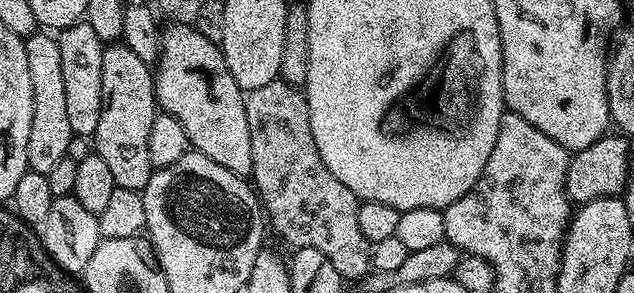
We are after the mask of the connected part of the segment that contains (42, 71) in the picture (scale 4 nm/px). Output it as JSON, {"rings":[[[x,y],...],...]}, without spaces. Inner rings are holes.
{"rings":[[[50,33],[25,36],[28,78],[32,80],[32,129],[28,129],[27,168],[46,176],[68,153],[68,141],[75,135],[68,122],[68,100],[64,94],[64,73],[60,66],[60,45]]]}

